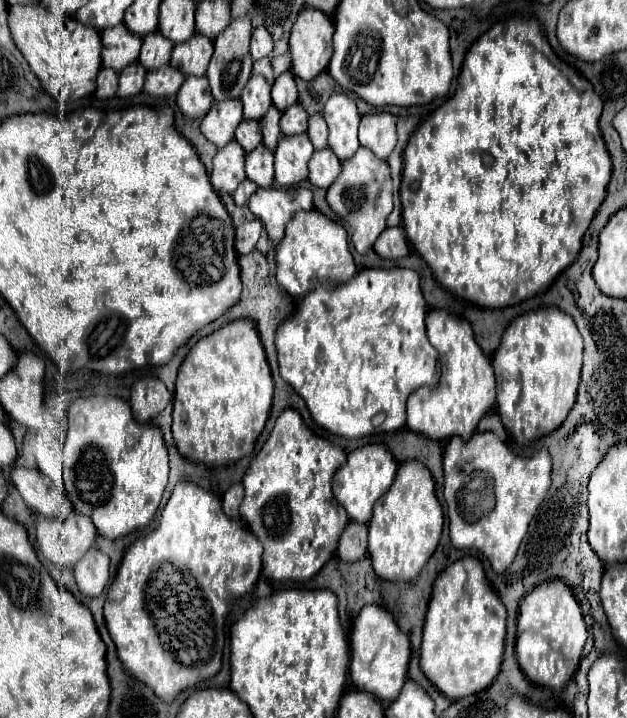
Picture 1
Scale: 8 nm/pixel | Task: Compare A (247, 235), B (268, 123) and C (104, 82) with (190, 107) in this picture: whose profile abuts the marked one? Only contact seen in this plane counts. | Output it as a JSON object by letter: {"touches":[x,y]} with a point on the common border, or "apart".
{"A":"apart","B":"apart","C":"apart"}

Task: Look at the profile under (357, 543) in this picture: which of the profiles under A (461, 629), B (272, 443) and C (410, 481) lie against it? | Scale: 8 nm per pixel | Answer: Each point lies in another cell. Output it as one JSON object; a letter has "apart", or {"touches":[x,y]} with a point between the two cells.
{"A":"apart","B":{"touches":[339,538]},"C":{"touches":[366,541]}}

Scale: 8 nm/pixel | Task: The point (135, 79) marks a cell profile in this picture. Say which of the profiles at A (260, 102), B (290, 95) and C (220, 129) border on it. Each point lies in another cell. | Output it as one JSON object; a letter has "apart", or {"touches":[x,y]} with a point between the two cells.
{"A":"apart","B":"apart","C":"apart"}

